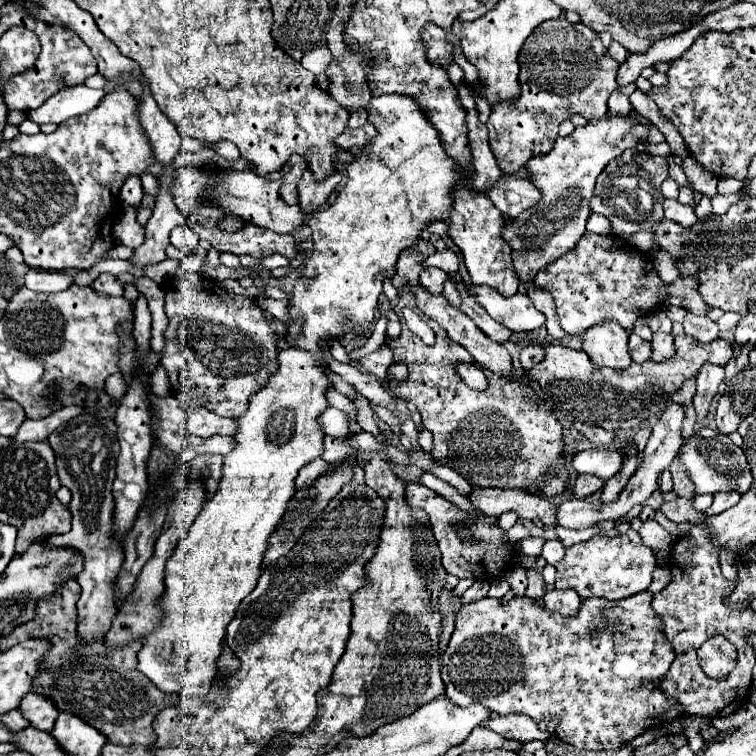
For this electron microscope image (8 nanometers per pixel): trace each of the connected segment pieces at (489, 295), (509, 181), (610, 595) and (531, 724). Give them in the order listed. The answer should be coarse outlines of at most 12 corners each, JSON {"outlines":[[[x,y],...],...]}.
{"outlines":[[[465,285],[501,325],[529,333],[545,323],[525,293]],[[521,177],[497,181],[487,195],[505,217],[541,199]],[[639,533],[565,549],[555,589],[619,601],[657,561]],[[493,715],[485,727],[521,743],[551,737],[525,715]]]}

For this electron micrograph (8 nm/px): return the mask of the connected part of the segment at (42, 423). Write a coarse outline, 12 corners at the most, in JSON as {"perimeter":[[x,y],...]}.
{"perimeter":[[77,405],[39,420],[26,419],[15,441],[40,442],[81,415]]}

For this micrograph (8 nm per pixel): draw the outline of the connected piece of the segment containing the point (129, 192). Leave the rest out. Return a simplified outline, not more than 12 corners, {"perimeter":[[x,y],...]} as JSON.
{"perimeter":[[129,177],[119,191],[125,207],[141,205],[141,181]]}

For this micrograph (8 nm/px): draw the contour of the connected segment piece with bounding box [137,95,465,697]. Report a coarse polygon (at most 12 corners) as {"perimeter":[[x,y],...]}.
{"perimeter":[[405,95],[309,215],[279,369],[165,565],[137,659],[207,695],[269,537],[323,455],[323,343],[465,175]]}

